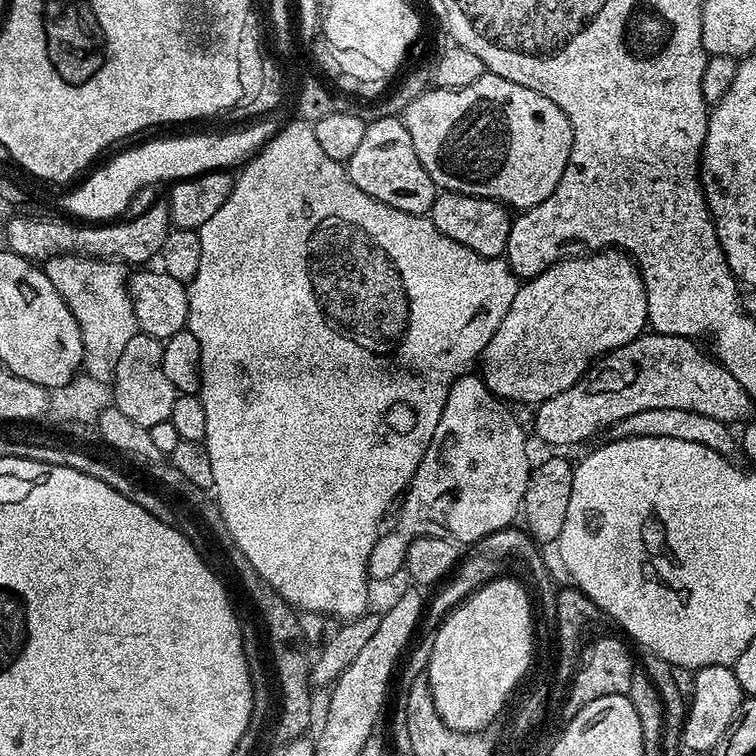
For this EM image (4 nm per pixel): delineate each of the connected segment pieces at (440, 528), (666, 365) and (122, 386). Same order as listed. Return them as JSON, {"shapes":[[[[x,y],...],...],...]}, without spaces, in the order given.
{"shapes":[[[[479,375],[458,376],[448,387],[446,402],[442,406],[438,424],[434,426],[430,446],[426,446],[426,454],[422,454],[422,462],[418,462],[418,470],[403,493],[399,505],[400,517],[389,532],[387,529],[377,539],[368,560],[368,574],[373,581],[388,580],[396,571],[401,571],[409,546],[419,536],[437,536],[467,546],[475,540],[483,541],[492,532],[507,529],[513,523],[511,520],[521,515],[528,476],[534,464],[528,461],[528,440],[524,437],[524,428],[516,421],[511,410],[505,401],[484,385]]],[[[645,331],[643,334],[635,336],[630,342],[626,342],[626,346],[622,346],[618,350],[608,352],[599,360],[593,363],[592,367],[580,377],[578,382],[574,382],[574,386],[570,386],[570,390],[562,390],[562,394],[554,394],[554,398],[543,400],[535,409],[536,412],[536,436],[544,444],[578,444],[582,440],[588,439],[595,432],[603,433],[606,429],[616,424],[622,418],[630,418],[630,414],[638,414],[642,410],[694,410],[694,414],[706,414],[706,418],[714,418],[721,420],[723,424],[729,426],[735,425],[735,420],[739,422],[748,422],[753,419],[752,408],[754,402],[750,398],[750,394],[746,394],[746,390],[742,390],[742,382],[738,382],[738,378],[734,378],[734,374],[730,374],[730,370],[726,370],[720,361],[711,355],[704,356],[704,352],[699,348],[695,339],[686,336],[671,336],[670,334],[662,334],[661,332]]],[[[137,331],[126,347],[122,349],[122,358],[118,358],[118,366],[113,375],[110,391],[114,406],[137,429],[146,430],[150,426],[158,426],[158,422],[170,418],[170,410],[178,395],[175,386],[166,378],[166,370],[162,370],[162,354],[164,346],[161,341]]]]}

